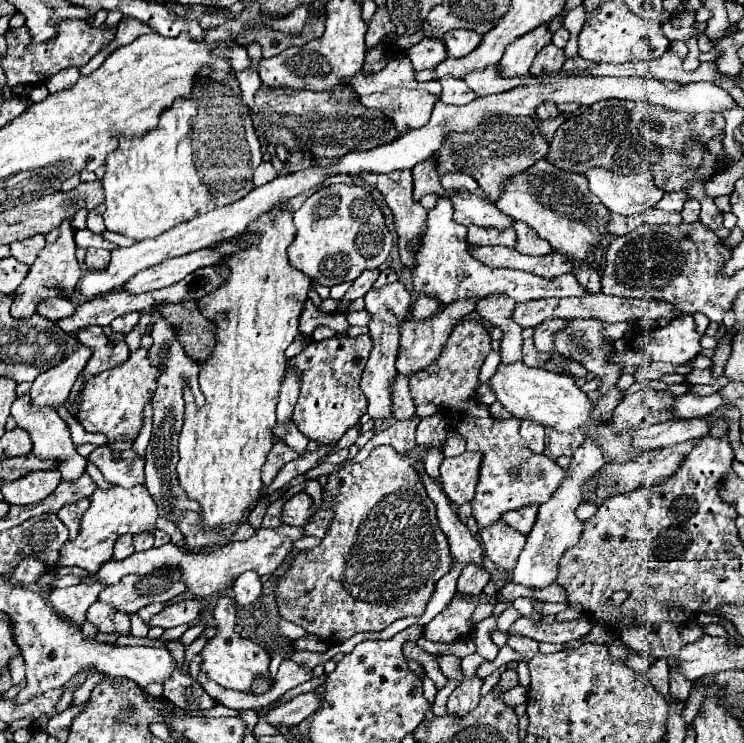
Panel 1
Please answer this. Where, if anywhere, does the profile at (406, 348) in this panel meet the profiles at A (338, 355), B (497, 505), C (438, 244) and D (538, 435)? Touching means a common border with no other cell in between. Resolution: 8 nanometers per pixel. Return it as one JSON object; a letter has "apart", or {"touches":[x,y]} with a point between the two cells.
{"A":"apart","B":{"touches":[439,354]},"C":{"touches":[460,299]},"D":"apart"}

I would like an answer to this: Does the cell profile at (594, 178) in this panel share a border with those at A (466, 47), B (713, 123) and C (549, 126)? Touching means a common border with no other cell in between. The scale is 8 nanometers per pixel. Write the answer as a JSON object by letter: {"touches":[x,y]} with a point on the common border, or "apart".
{"A":"apart","B":{"touches":[629,174]},"C":"apart"}

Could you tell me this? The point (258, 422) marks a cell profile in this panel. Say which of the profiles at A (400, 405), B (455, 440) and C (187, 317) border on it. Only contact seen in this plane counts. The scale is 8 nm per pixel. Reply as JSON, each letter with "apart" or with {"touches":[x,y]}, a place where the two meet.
{"A":"apart","B":"apart","C":{"touches":[215,334]}}

